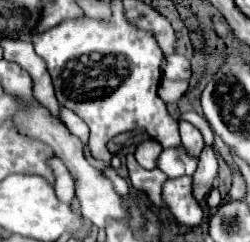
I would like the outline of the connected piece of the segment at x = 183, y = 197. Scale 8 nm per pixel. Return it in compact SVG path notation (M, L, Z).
M186 178L186 182L182 182L182 188L178 186L180 182L174 182L174 188L164 194L164 202L170 206L176 222L182 222L184 226L198 226L204 214L200 204L192 198L192 178Z

